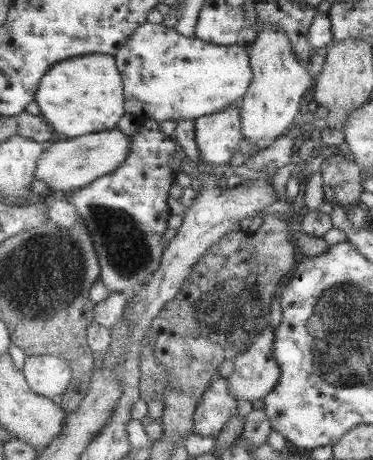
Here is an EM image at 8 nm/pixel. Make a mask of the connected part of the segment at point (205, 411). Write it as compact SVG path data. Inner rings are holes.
M216 377L197 406L194 433L218 437L226 423L238 414L238 402L230 393L228 378Z

